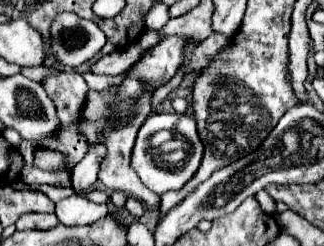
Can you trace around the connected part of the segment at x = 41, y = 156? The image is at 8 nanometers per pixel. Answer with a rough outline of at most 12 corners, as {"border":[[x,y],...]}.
{"border":[[37,147],[33,165],[43,171],[63,171],[67,155]]}

